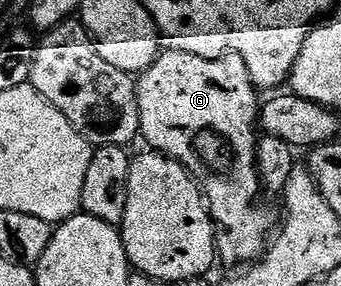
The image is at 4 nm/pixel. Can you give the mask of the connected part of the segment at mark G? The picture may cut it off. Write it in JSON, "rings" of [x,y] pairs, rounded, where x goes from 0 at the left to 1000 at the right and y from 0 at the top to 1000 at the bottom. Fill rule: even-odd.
{"rings":[[[525,168],[537,171],[469,182],[455,217],[405,259],[408,462],[452,531],[540,577],[584,647],[630,780],[639,909],[724,934],[780,885],[812,801],[804,738],[760,703],[754,441],[765,339],[698,192],[601,199],[557,168]]]}

